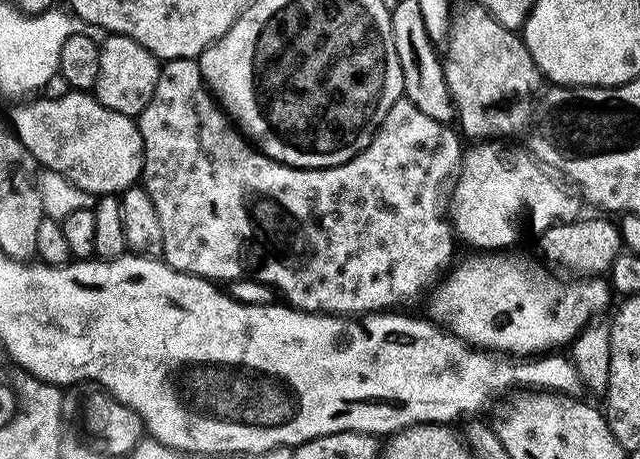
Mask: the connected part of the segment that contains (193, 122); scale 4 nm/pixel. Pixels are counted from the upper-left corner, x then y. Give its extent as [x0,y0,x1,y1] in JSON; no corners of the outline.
[138,59,462,317]

